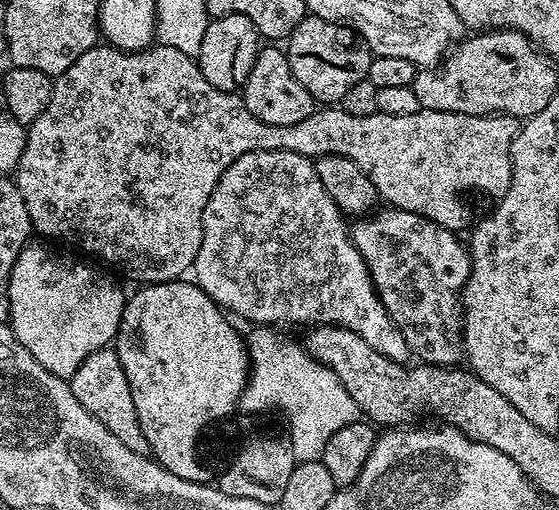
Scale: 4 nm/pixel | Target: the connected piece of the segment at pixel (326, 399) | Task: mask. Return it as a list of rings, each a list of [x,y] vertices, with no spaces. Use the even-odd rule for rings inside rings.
[[[259,324],[250,335],[246,335],[247,353],[249,355],[249,373],[247,386],[243,389],[243,395],[239,397],[238,409],[247,414],[259,414],[262,410],[280,410],[287,417],[287,430],[291,433],[289,445],[295,453],[296,463],[317,462],[322,459],[325,452],[325,444],[329,444],[329,436],[333,432],[345,428],[345,424],[353,424],[360,421],[361,415],[353,396],[345,392],[341,380],[327,365],[319,362],[312,354],[307,352],[306,345],[290,342],[278,334],[278,329],[267,324]]]

